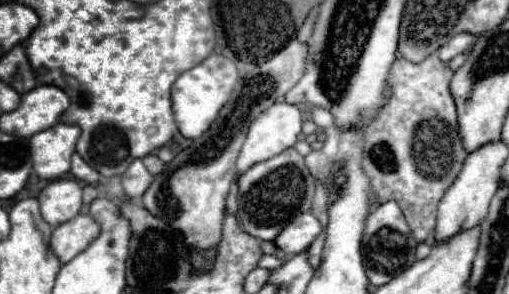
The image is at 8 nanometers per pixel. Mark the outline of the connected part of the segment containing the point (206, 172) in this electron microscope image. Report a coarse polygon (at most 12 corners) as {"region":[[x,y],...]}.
{"region":[[293,38],[235,84],[143,206],[211,270],[251,120],[303,76]]}

